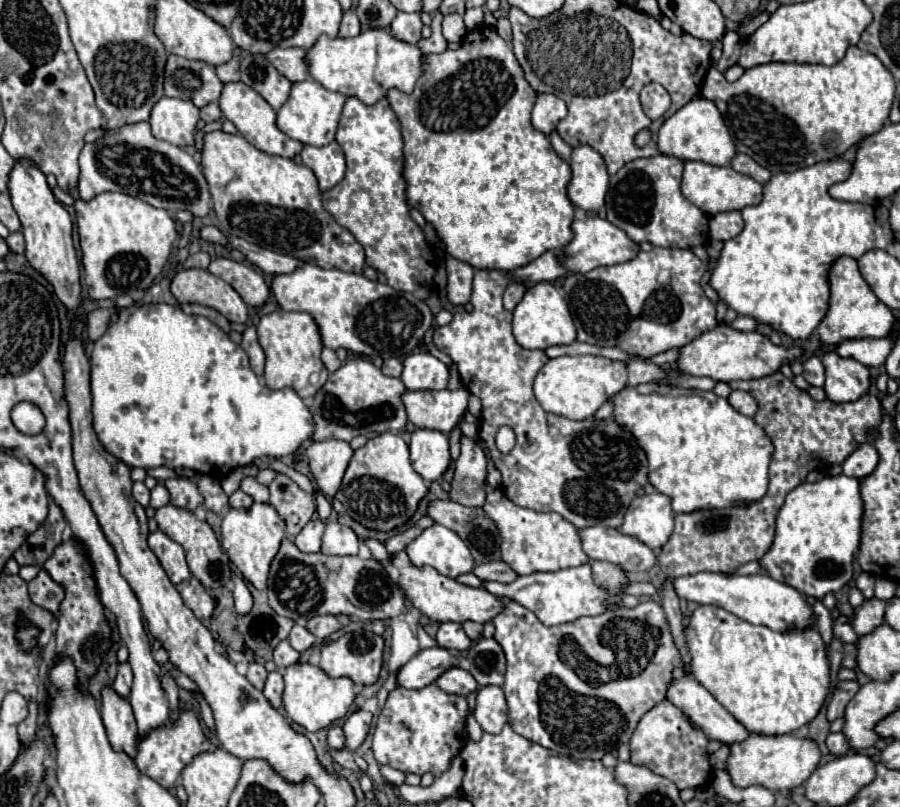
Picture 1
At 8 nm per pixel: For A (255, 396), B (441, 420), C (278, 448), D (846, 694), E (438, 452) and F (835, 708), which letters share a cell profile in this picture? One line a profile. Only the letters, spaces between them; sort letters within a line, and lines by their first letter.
A C
B
D F
E

